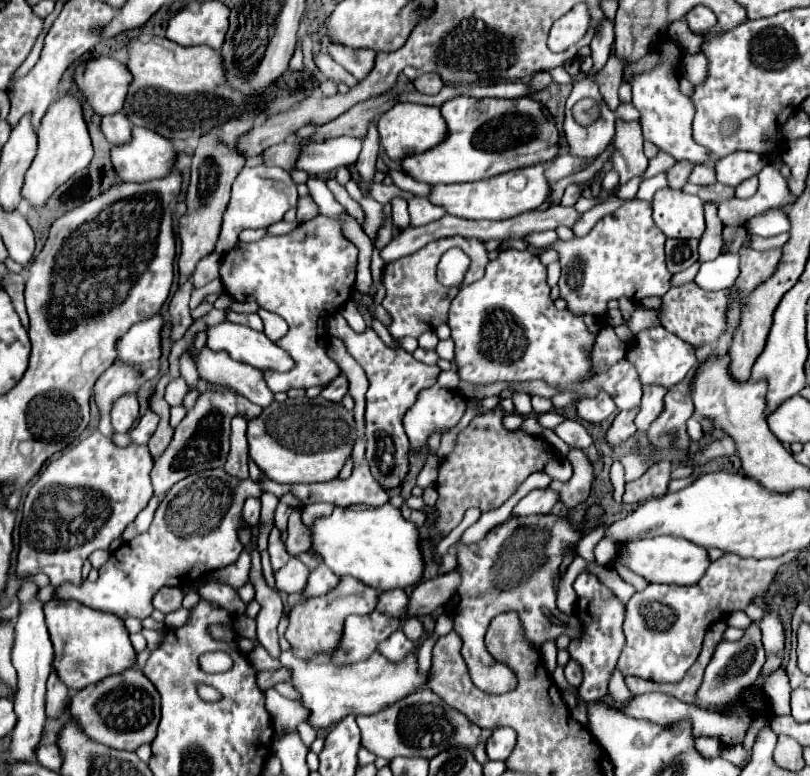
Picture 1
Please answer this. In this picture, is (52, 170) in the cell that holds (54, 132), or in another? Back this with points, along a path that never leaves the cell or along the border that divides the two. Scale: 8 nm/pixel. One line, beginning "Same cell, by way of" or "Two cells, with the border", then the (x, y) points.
Same cell, by way of (59, 149)

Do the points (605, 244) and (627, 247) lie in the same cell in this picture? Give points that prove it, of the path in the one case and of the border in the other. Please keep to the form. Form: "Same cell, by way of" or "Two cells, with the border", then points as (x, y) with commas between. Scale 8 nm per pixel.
Same cell, by way of (616, 250)

